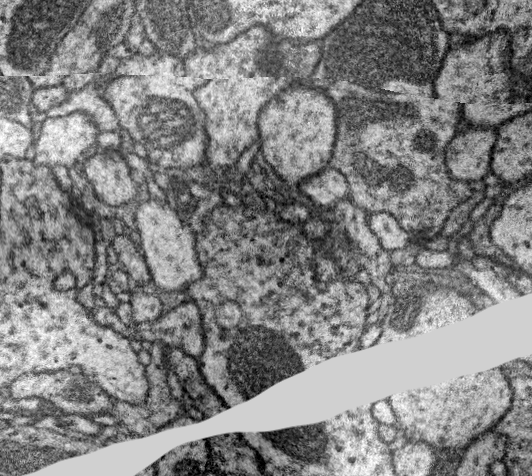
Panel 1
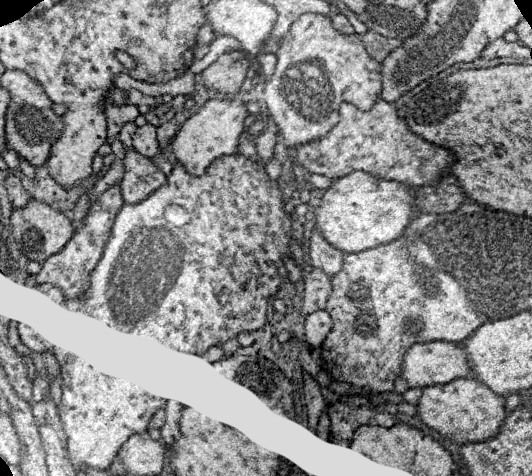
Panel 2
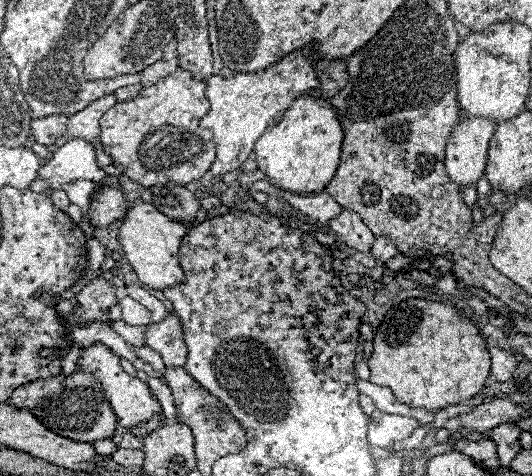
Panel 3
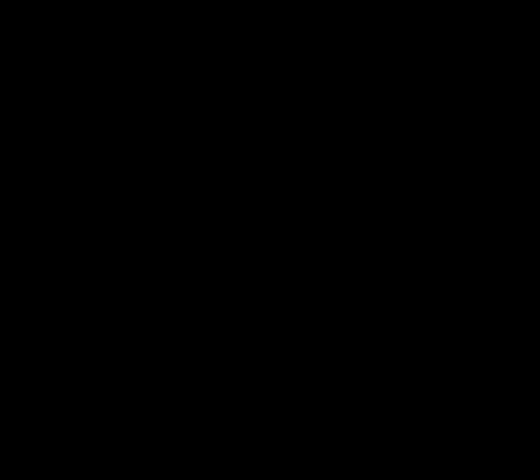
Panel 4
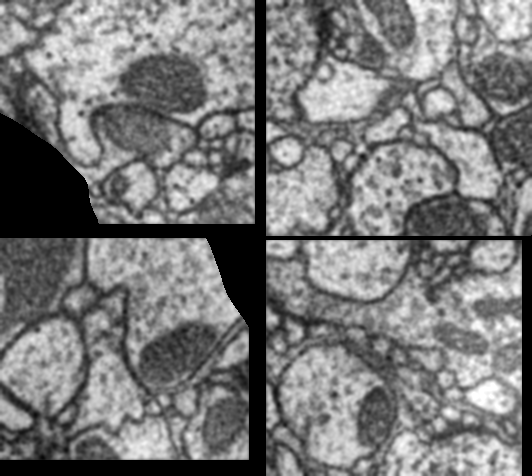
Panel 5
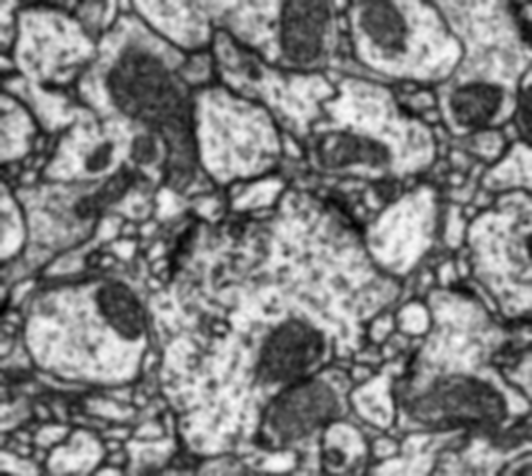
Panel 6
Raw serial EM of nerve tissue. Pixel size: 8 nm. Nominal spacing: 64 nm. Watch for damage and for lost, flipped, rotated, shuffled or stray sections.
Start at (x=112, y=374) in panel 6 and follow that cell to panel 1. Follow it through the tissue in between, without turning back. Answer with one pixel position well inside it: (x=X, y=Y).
(x=448, y=390)

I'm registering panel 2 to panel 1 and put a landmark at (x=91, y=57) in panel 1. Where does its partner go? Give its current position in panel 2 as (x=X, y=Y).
(x=343, y=7)

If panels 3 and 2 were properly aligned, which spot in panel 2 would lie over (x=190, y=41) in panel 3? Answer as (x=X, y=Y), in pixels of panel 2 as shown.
(x=413, y=62)

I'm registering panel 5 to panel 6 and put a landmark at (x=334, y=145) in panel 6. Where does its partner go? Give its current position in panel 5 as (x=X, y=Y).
(x=97, y=447)

